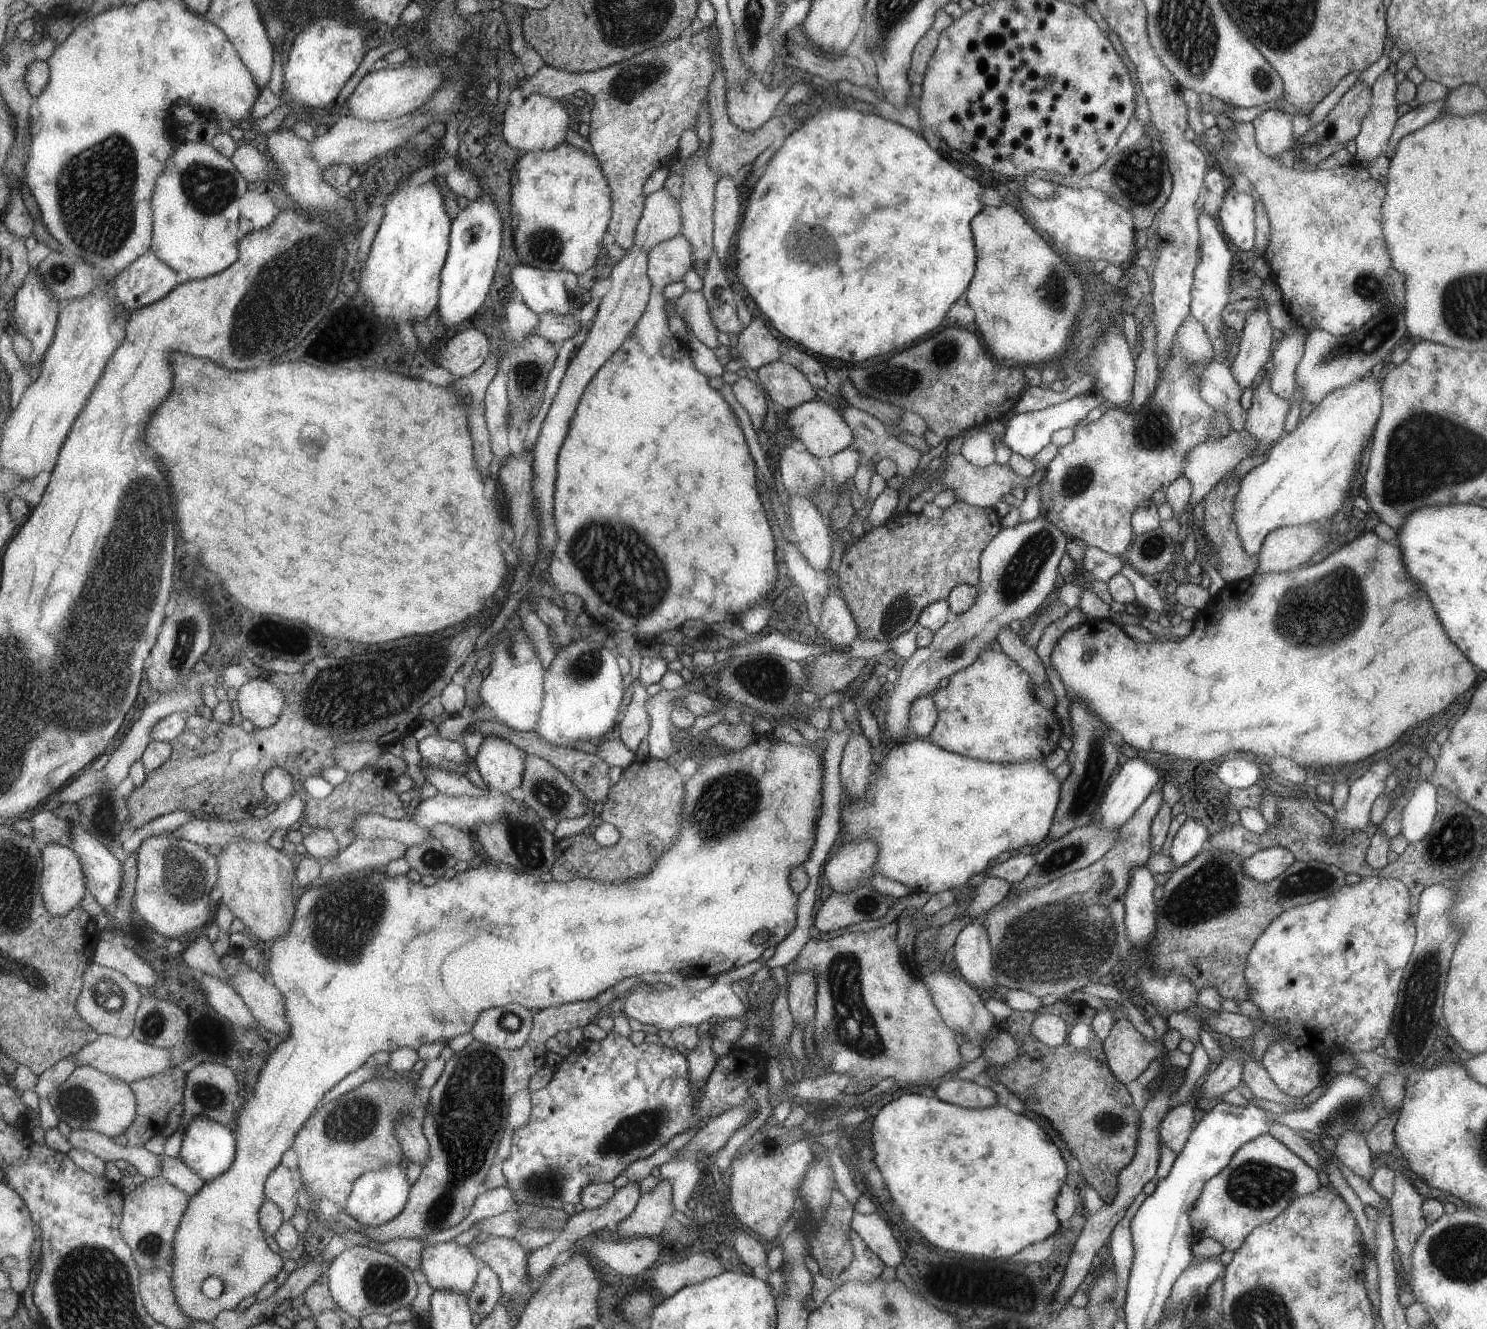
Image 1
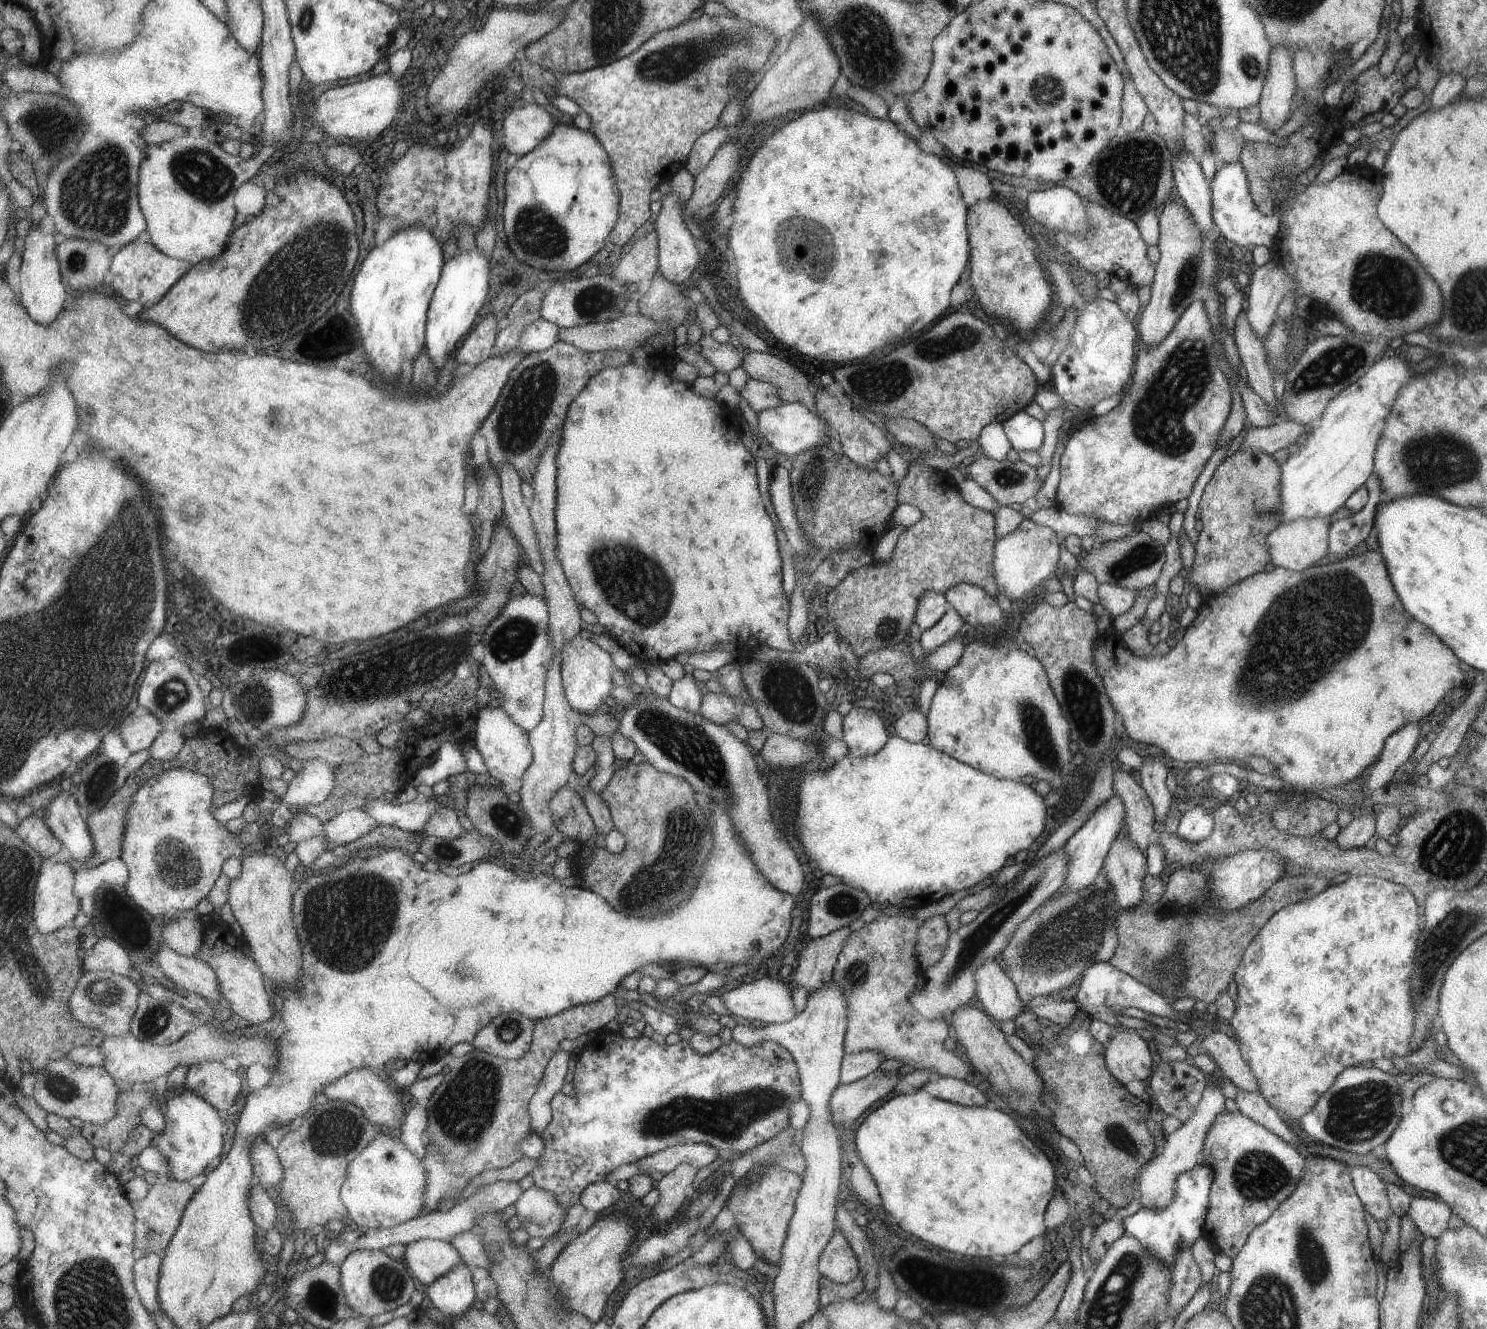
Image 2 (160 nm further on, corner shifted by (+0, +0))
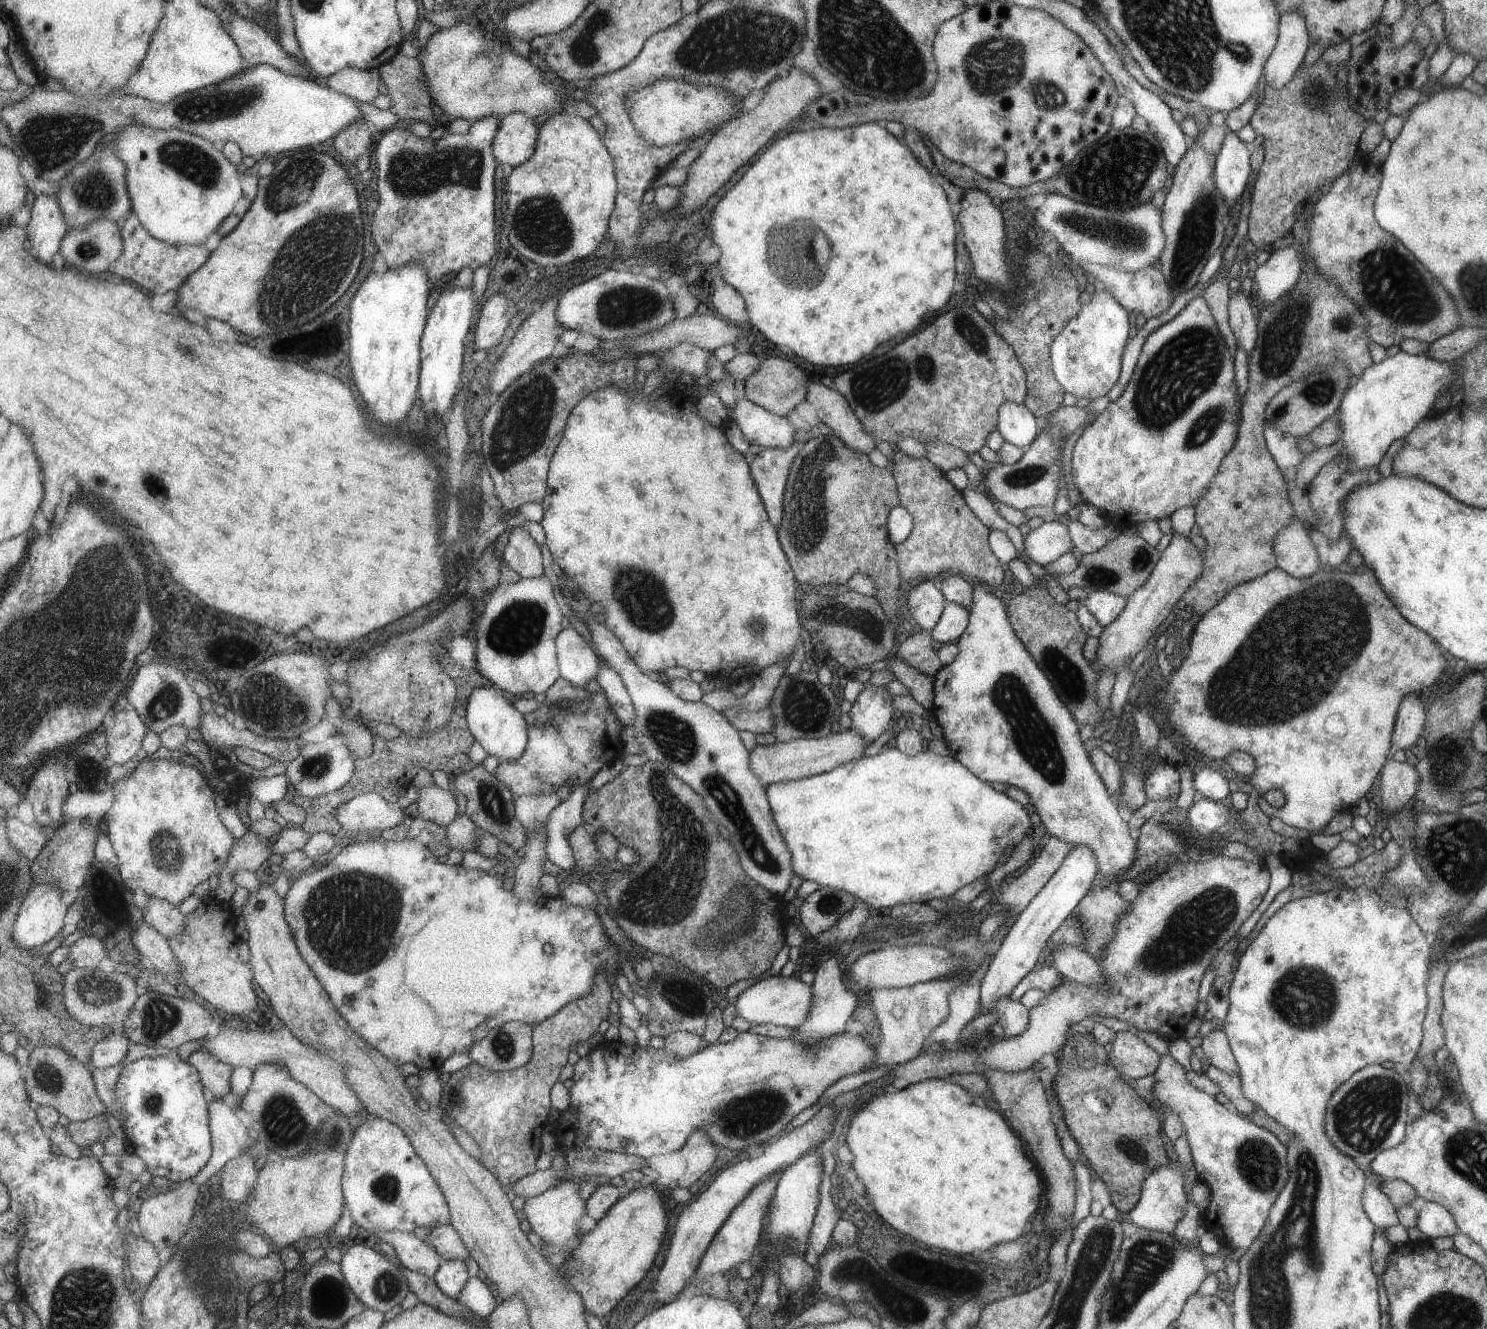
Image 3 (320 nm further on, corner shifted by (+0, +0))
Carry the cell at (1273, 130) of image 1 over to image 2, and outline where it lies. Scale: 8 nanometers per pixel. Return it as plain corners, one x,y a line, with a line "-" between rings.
1275,46
1269,54
1269,72
1259,100
1259,122
1267,130
1273,132
1286,123
1294,92
1291,54
1285,46

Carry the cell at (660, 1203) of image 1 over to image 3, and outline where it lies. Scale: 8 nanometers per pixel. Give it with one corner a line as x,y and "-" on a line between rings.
699,1128
697,1132
689,1135
688,1142
680,1148
680,1152
685,1160
685,1170
673,1187
688,1189
709,1170
715,1160
716,1152
711,1140
707,1140
707,1134

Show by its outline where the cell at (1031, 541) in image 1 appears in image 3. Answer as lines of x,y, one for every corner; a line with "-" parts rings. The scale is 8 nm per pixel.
1044,521
1022,536
1022,547
1030,562
1045,566
1071,551
1072,543
1066,525
1061,521

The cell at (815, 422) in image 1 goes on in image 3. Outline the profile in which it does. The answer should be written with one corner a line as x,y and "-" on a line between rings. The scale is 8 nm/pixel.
747,399
735,402
727,423
737,425
749,445
785,450
795,440
795,429
786,416
776,416

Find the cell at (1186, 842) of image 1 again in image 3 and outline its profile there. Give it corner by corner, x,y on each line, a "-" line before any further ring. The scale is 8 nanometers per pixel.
1195,799
1185,820
1189,826
1204,833
1213,833
1232,821
1233,811
1226,802
1210,799

